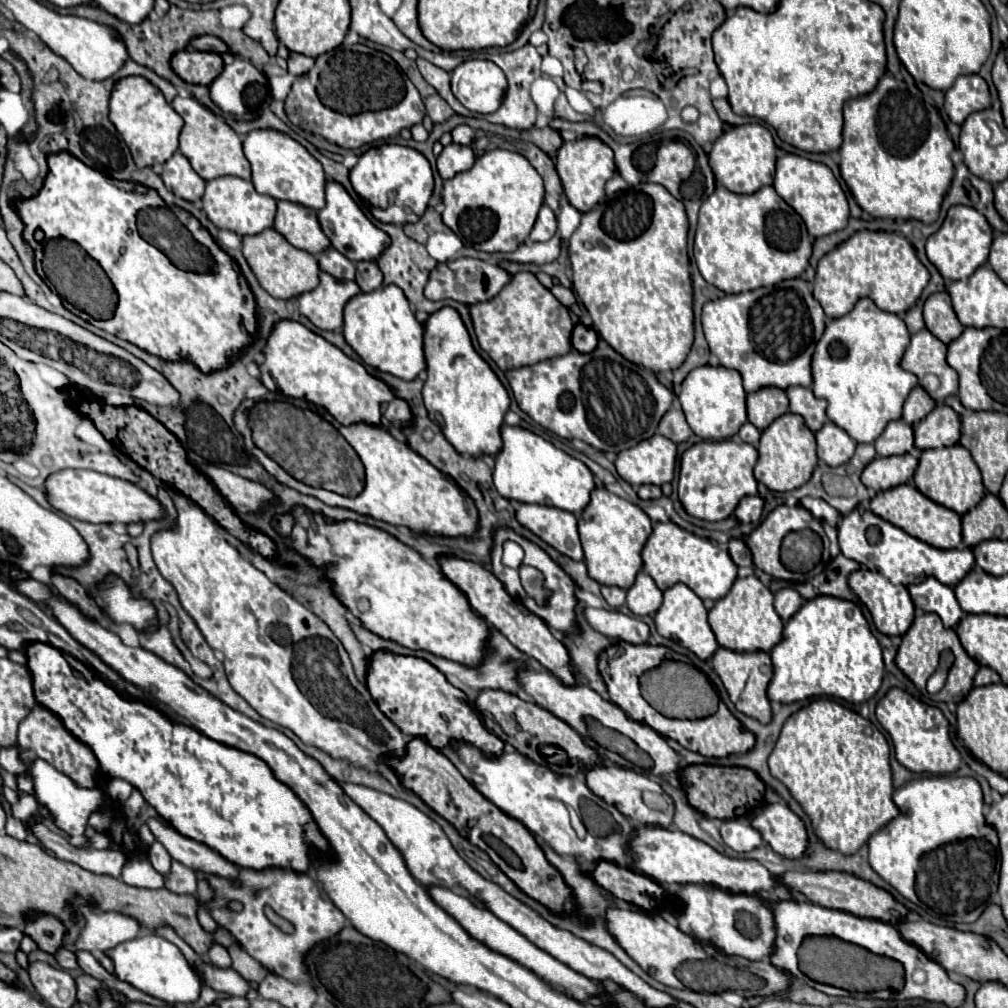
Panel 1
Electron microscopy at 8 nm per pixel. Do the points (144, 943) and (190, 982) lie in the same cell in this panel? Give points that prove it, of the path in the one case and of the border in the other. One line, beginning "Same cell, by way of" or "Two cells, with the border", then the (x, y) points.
Same cell, by way of (160, 964)

